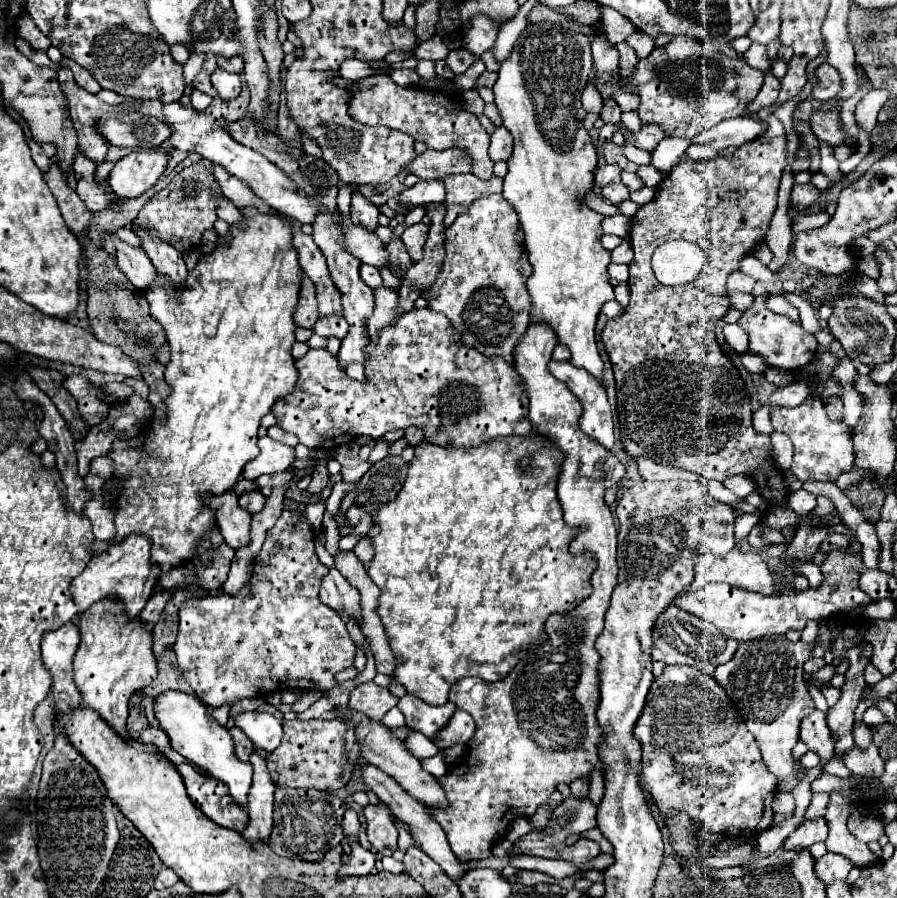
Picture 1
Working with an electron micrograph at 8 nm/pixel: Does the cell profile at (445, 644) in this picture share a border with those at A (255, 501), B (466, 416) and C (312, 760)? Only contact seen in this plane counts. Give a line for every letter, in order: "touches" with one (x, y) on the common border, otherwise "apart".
A: apart
B: touches (479, 444)
C: apart

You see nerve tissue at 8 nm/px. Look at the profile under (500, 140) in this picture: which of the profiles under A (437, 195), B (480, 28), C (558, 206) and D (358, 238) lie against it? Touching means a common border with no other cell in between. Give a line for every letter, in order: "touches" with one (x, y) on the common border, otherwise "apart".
A: apart
B: apart
C: touches (512, 140)
D: apart

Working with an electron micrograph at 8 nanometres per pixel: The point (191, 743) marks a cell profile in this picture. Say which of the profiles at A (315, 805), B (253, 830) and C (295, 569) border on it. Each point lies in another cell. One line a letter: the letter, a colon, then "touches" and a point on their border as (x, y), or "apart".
A: apart
B: touches (251, 784)
C: touches (203, 702)

